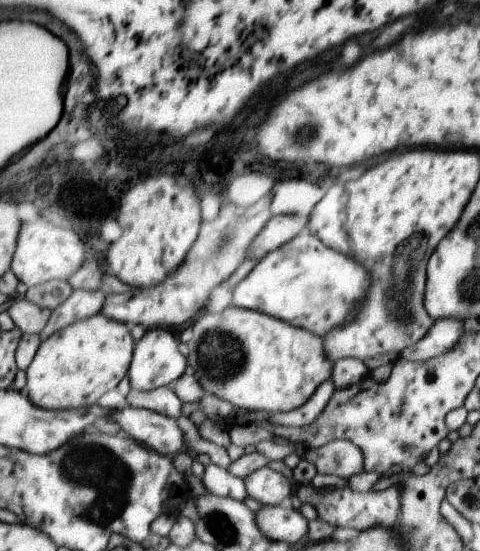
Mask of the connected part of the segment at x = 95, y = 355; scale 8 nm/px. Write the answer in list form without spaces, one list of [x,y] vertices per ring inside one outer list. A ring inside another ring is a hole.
[[[99,312],[42,340],[33,363],[26,371],[26,394],[30,400],[48,410],[97,405],[105,393],[113,391],[121,383],[132,364],[136,344],[127,326]]]

